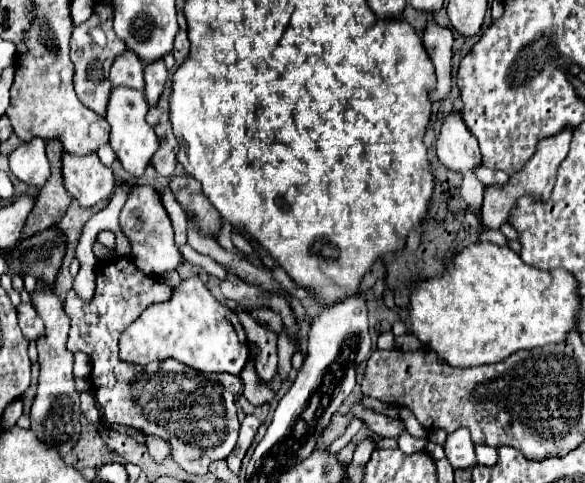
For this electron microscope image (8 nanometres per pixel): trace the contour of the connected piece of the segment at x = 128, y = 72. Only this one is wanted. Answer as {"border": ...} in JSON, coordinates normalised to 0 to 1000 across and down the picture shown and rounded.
{"border":[[[212,108],[195,124],[188,145],[191,178],[215,178],[229,186],[246,186],[246,133],[229,116],[229,108]]]}

